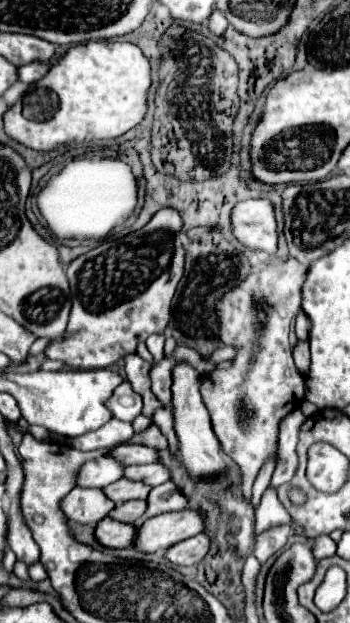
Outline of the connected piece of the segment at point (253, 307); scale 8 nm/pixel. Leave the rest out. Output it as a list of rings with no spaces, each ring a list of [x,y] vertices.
[[[288,258],[282,264],[268,264],[258,274],[248,276],[236,290],[228,292],[216,306],[220,316],[220,332],[224,344],[228,346],[240,346],[242,350],[234,358],[234,366],[228,370],[216,370],[208,378],[202,380],[202,398],[206,402],[206,408],[212,418],[212,428],[220,440],[222,450],[240,466],[242,470],[242,492],[246,498],[252,494],[254,478],[264,464],[264,460],[272,454],[276,454],[276,442],[278,442],[278,424],[280,420],[290,414],[296,406],[300,406],[304,398],[304,376],[296,368],[292,360],[290,340],[288,340],[288,328],[292,318],[300,312],[302,304],[302,284],[306,280],[306,268],[294,260]]]

